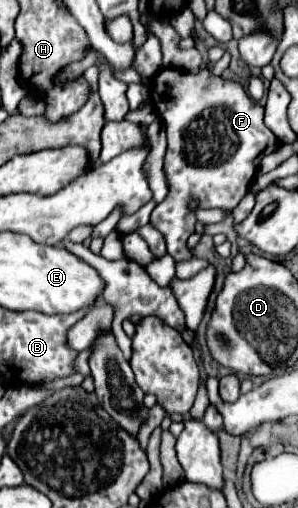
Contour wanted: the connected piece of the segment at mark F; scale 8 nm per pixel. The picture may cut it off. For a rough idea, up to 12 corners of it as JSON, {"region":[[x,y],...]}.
{"region":[[163,68],[169,194],[175,260],[199,208],[233,210],[281,142],[239,82]]}

